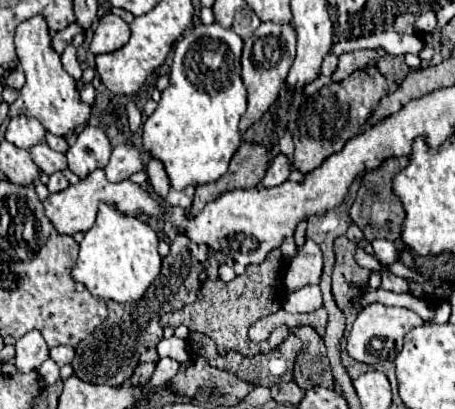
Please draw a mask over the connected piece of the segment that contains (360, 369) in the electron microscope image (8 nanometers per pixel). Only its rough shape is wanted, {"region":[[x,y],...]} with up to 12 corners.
{"region":[[345,350],[341,352],[341,362],[347,374],[355,380],[369,368],[351,358]]}

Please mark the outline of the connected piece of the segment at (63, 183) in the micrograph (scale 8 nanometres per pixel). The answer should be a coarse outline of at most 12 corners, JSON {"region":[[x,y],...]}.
{"region":[[61,172],[49,176],[49,192],[61,192],[69,186]]}

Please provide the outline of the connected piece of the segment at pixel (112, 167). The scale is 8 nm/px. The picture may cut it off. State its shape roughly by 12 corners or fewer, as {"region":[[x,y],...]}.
{"region":[[133,144],[113,148],[103,170],[109,182],[143,170]]}

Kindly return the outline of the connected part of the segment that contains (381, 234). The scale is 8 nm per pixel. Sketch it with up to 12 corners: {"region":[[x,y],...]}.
{"region":[[405,156],[363,176],[351,218],[365,240],[401,238],[405,210],[393,194]]}

